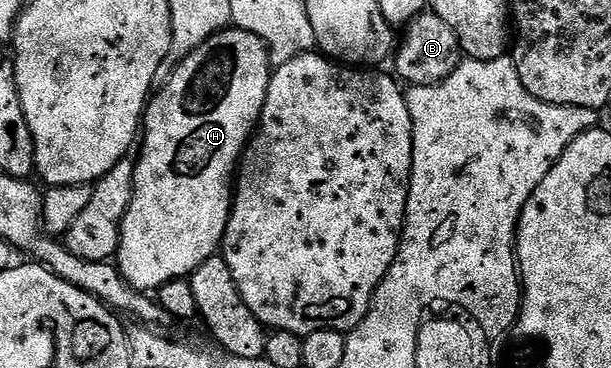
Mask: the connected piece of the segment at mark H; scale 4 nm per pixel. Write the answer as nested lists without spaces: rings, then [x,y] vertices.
[[[226,28],[217,34],[212,34],[207,40],[203,40],[191,56],[187,56],[177,65],[171,80],[167,80],[165,86],[160,87],[150,97],[148,106],[145,107],[143,119],[143,137],[139,142],[141,155],[135,158],[135,176],[133,177],[133,199],[125,213],[125,219],[121,225],[121,243],[117,246],[115,265],[121,271],[121,275],[129,281],[129,285],[142,292],[156,292],[171,280],[176,278],[188,278],[207,260],[212,254],[222,249],[225,240],[225,229],[229,223],[229,214],[233,210],[233,196],[235,193],[235,175],[239,170],[239,163],[246,146],[249,145],[260,121],[261,113],[267,100],[269,91],[269,79],[271,77],[271,59],[269,49],[257,36],[246,30]]]

